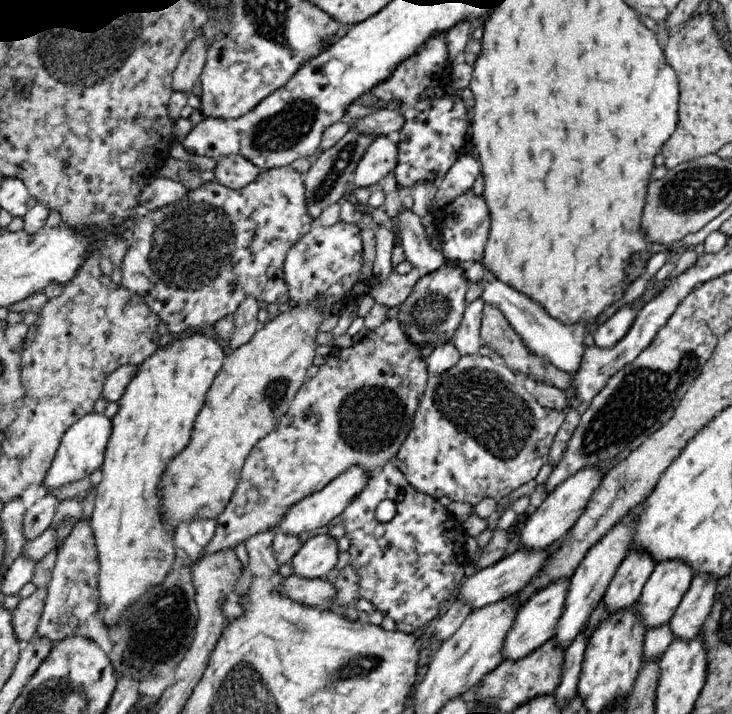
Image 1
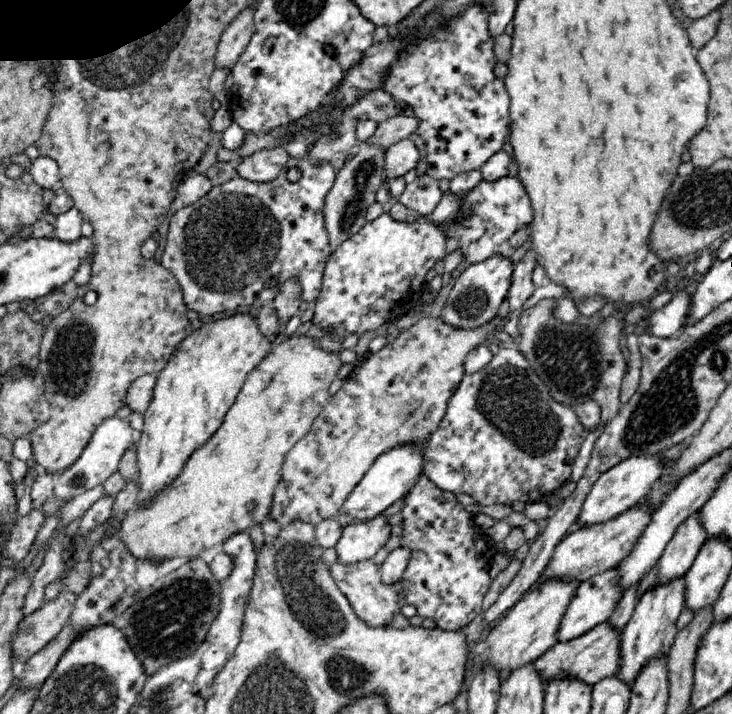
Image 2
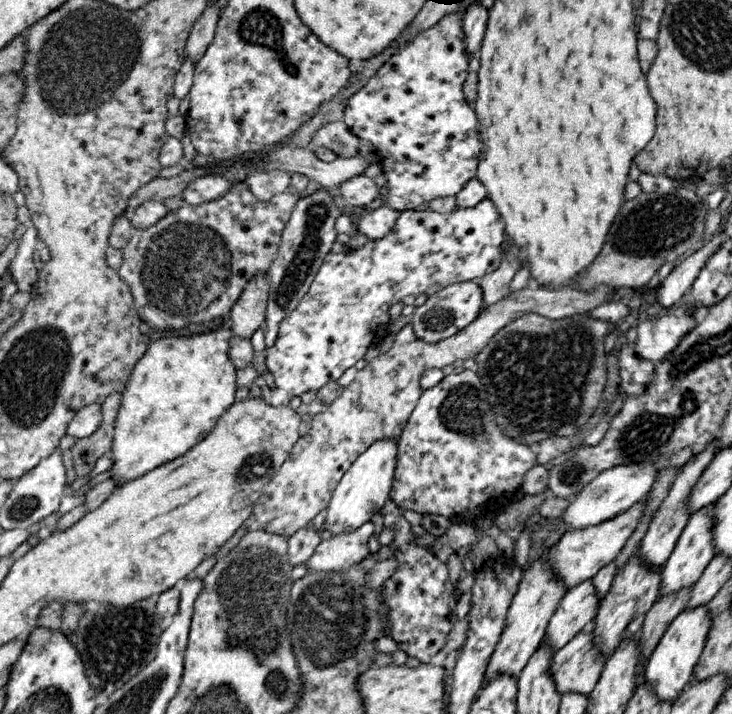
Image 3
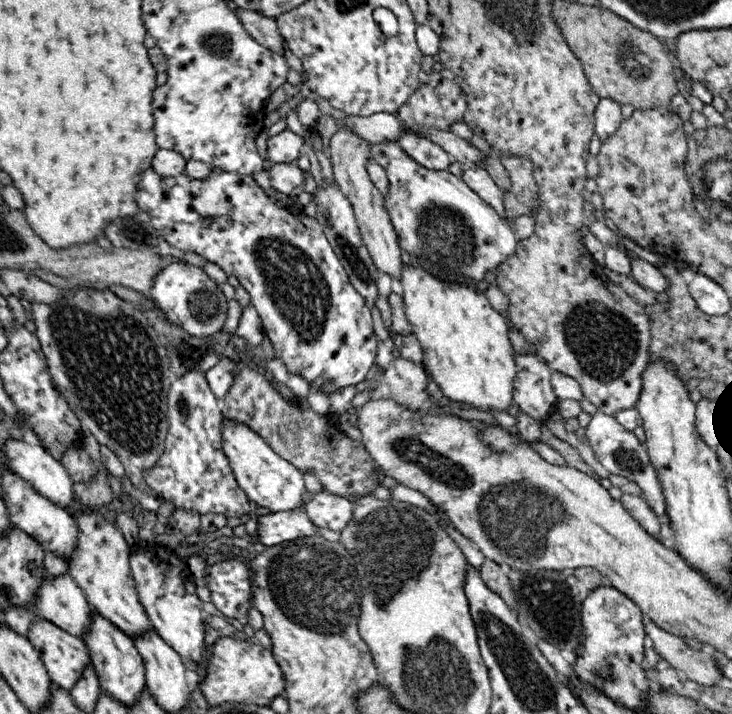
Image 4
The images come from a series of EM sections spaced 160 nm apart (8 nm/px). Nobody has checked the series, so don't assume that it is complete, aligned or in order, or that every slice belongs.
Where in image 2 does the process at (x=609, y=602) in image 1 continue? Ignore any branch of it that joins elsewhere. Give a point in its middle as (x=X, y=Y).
(x=680, y=554)

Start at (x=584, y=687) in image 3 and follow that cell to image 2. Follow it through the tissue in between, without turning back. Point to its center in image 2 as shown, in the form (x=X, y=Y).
(x=596, y=656)

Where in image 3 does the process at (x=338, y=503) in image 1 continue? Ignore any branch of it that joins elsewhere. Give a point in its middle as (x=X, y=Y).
(x=365, y=487)

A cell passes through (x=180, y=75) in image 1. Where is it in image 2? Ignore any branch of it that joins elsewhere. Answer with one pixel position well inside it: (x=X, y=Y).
(x=237, y=36)

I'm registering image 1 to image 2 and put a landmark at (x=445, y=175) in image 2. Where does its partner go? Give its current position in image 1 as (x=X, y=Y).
(x=412, y=173)

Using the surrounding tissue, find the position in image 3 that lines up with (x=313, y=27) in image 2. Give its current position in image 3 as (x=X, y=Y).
(x=265, y=54)

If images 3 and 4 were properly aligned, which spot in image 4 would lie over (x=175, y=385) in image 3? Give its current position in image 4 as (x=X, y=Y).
(x=474, y=354)

